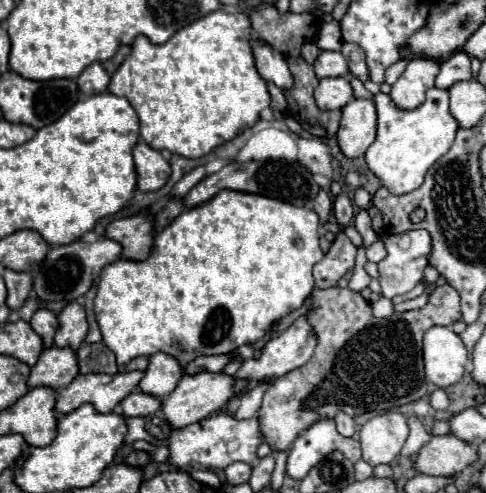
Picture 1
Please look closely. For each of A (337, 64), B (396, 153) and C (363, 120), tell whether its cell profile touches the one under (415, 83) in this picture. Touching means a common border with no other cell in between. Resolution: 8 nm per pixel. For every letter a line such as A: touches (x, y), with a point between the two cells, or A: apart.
A: apart
B: touches (408, 109)
C: apart

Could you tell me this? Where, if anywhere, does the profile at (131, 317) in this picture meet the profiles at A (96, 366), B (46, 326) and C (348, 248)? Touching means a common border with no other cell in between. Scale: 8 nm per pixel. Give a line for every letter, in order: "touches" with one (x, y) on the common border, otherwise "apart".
A: touches (113, 353)
B: apart
C: touches (312, 269)

